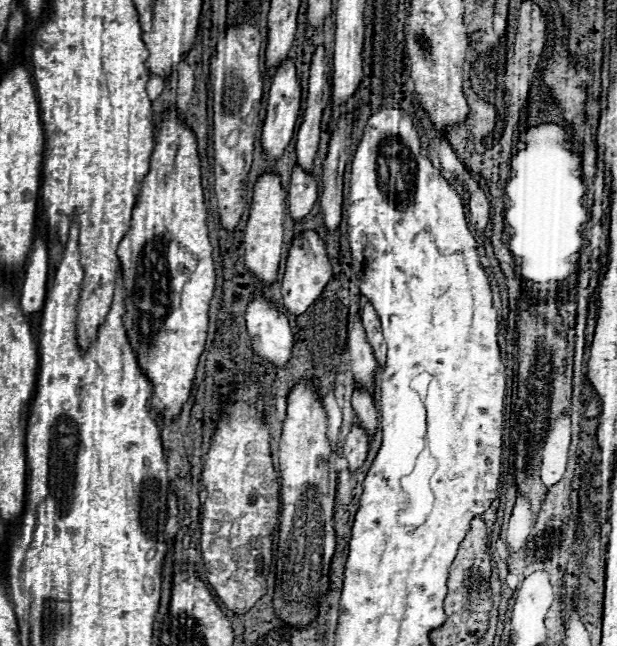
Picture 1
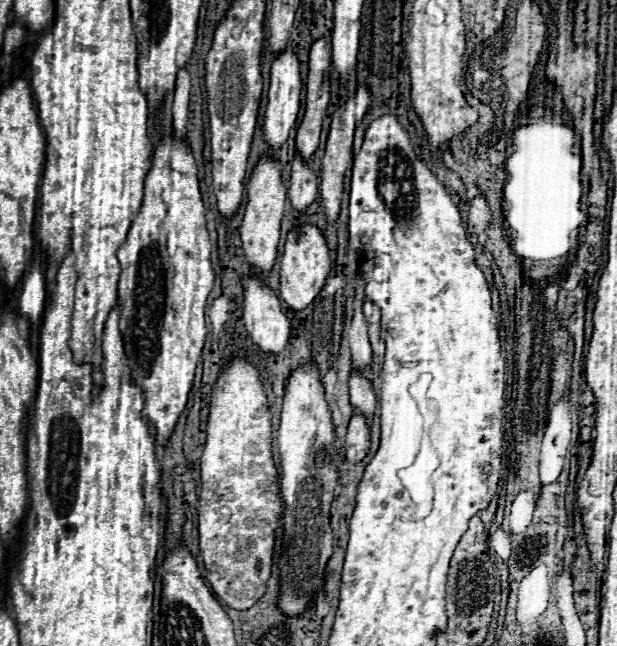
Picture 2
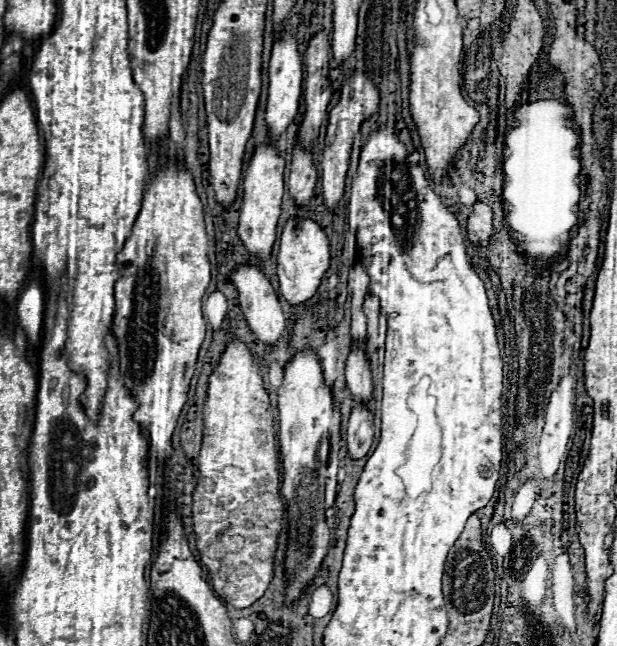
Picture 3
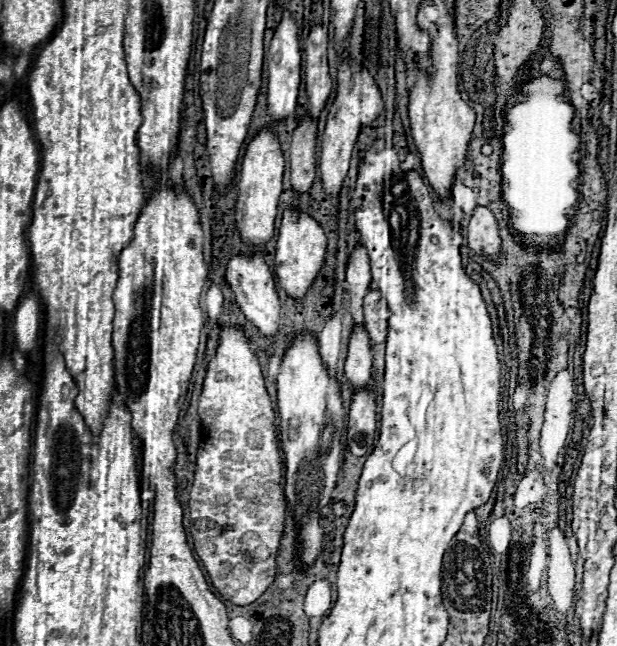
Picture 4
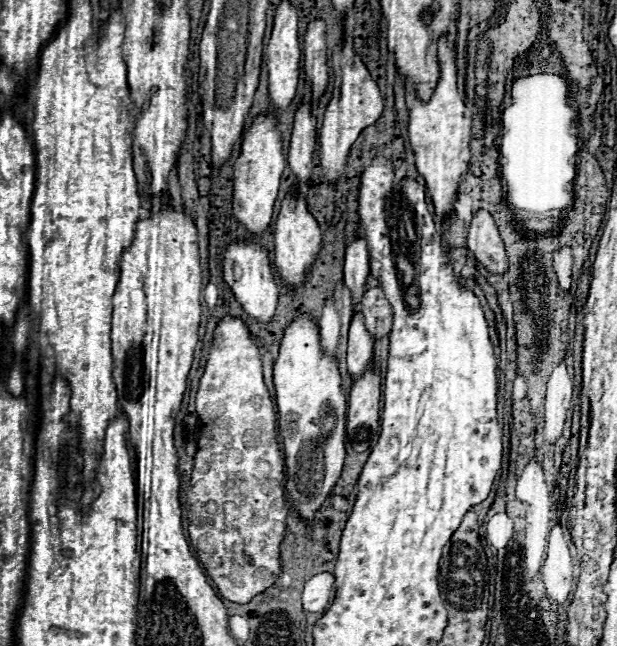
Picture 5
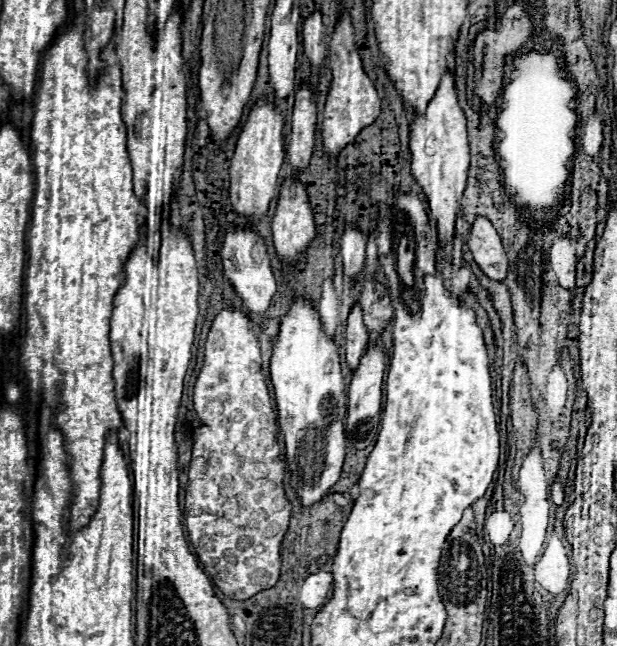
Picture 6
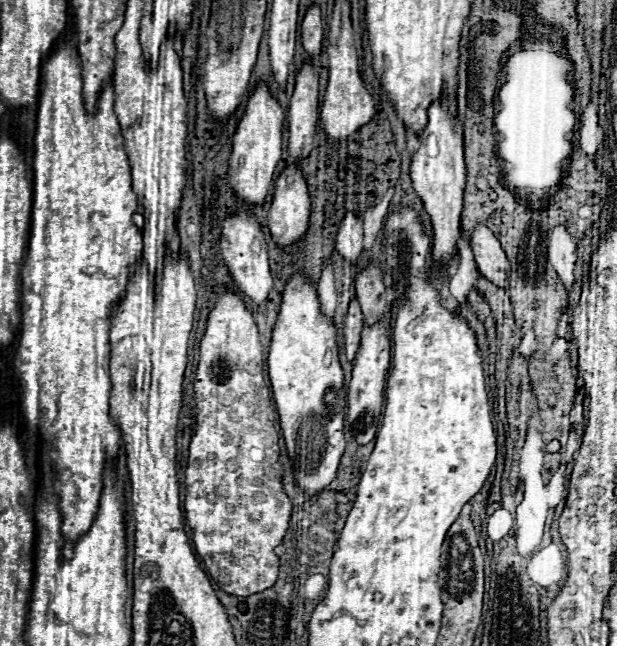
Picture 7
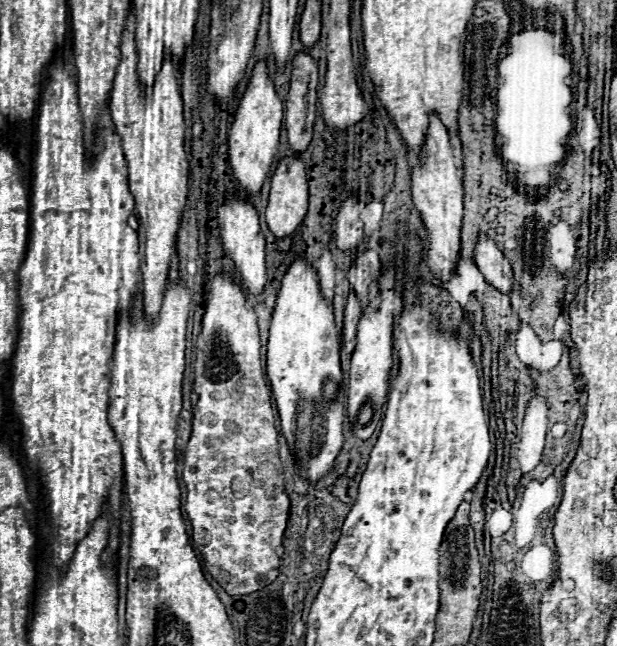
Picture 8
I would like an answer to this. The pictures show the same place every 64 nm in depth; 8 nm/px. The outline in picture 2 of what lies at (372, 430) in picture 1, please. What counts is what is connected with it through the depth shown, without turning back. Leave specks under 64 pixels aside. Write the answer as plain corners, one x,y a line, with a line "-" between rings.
356,370
350,374
350,402
368,422
372,422
376,410
376,394
372,382

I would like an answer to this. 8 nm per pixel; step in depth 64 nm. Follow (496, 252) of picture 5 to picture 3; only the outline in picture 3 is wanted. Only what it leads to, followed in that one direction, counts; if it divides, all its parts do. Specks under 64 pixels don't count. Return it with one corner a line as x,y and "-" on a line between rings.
476,202
472,206
472,214
468,218
468,238
476,246
484,246
490,242
494,234
494,224
492,224
492,208
486,206
484,202

